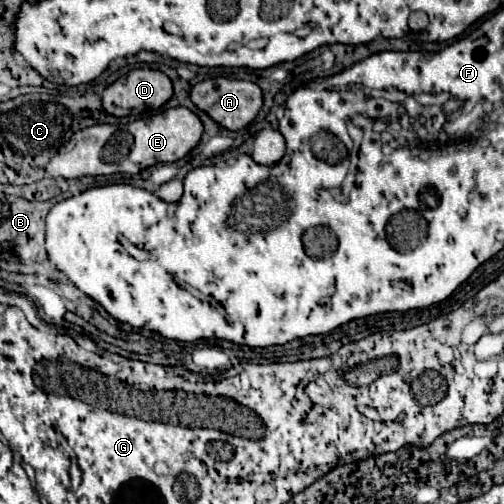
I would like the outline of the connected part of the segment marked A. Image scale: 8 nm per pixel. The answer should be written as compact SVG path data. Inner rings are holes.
M227 77L207 79L207 81L201 81L201 83L193 85L193 89L191 89L191 101L201 111L205 111L213 121L217 121L221 127L225 127L229 131L239 131L245 125L249 125L255 119L255 115L259 113L261 105L263 105L261 89L255 83L227 79Z

